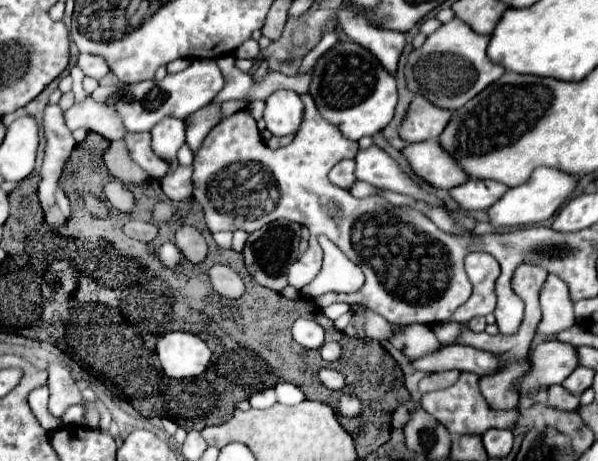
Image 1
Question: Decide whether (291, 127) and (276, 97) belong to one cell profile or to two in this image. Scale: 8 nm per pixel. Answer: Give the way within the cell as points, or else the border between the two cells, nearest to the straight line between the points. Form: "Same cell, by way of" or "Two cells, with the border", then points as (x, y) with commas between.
Same cell, by way of (281, 112)

